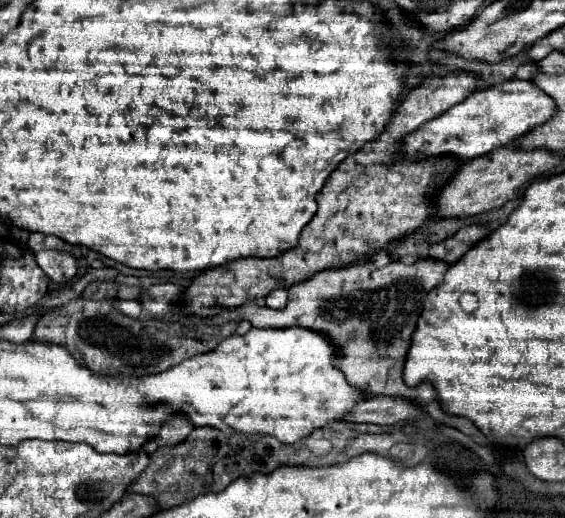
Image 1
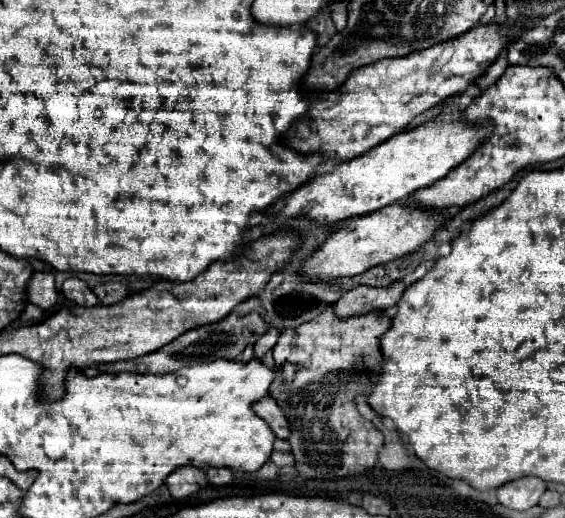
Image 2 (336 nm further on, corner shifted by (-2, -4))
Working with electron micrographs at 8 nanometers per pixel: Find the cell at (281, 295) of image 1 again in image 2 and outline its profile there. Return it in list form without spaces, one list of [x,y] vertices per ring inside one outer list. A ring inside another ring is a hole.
[[[270,328],[266,334],[262,334],[262,336],[258,338],[256,346],[254,346],[254,356],[256,356],[256,358],[262,358],[270,348],[274,348],[278,336],[280,336],[280,330],[278,330],[278,328]]]

